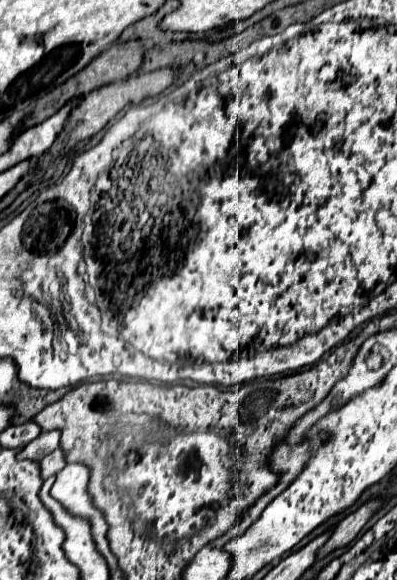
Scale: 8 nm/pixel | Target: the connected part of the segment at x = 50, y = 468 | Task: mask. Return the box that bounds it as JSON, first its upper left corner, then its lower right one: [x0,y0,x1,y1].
[40,448,66,480]

